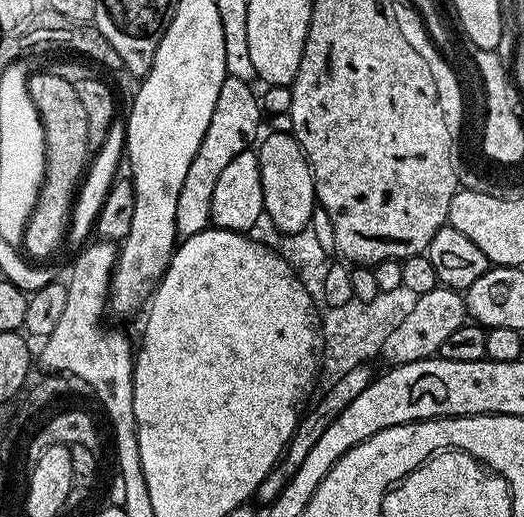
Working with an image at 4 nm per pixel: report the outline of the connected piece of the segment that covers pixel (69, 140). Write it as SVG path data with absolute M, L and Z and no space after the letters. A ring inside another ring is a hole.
M35 70L26 84L44 129L46 173L30 220L26 222L24 251L31 260L40 261L36 259L48 258L67 238L75 198L87 173L92 152L88 149L88 116L84 114L74 83L54 71Z

